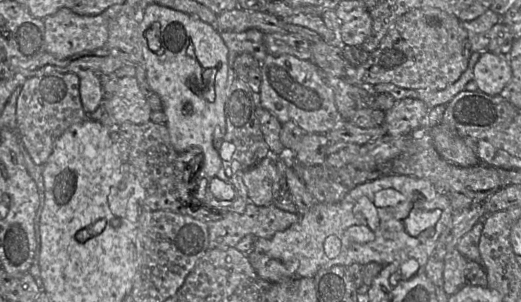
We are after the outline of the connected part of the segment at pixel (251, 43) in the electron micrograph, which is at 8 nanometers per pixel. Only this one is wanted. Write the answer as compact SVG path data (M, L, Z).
M257 29L243 32L220 32L229 49L229 67L234 69L234 60L241 53L253 55L261 64L268 55L264 45L265 34Z

